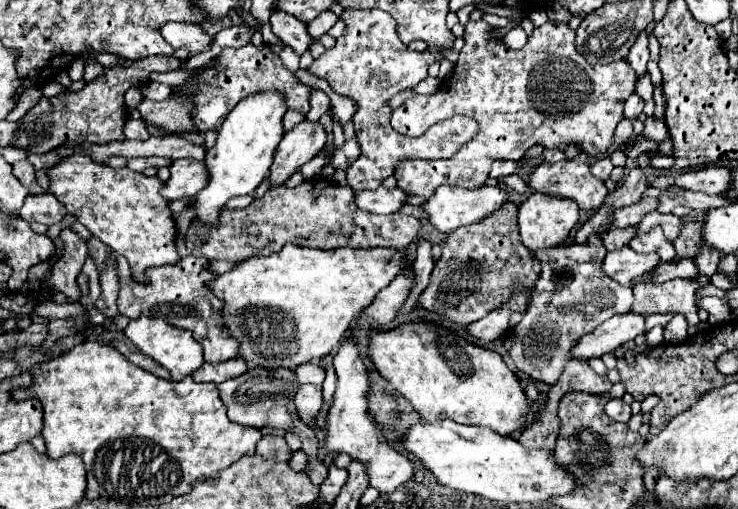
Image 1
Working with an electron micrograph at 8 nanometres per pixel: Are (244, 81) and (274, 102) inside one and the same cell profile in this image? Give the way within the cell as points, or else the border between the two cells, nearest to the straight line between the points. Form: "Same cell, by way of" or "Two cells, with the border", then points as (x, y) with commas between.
Two cells, with the border (218, 132), (228, 113), (241, 100), (244, 100), (244, 97), (252, 96), (252, 93), (269, 90), (285, 92), (286, 103), (289, 108)

